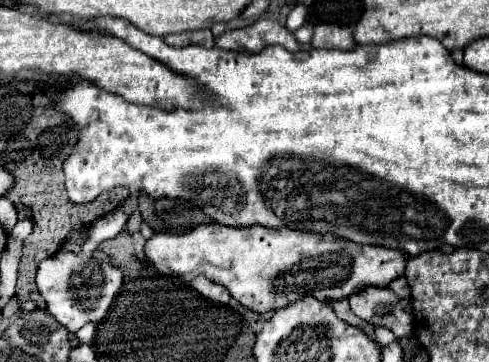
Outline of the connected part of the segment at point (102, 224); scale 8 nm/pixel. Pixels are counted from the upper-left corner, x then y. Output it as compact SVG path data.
M113 211L113 213L103 215L101 219L97 219L89 227L89 239L81 245L81 251L95 251L103 239L111 239L119 231L123 231L123 225L127 223L127 219L129 219L129 215L123 211Z

